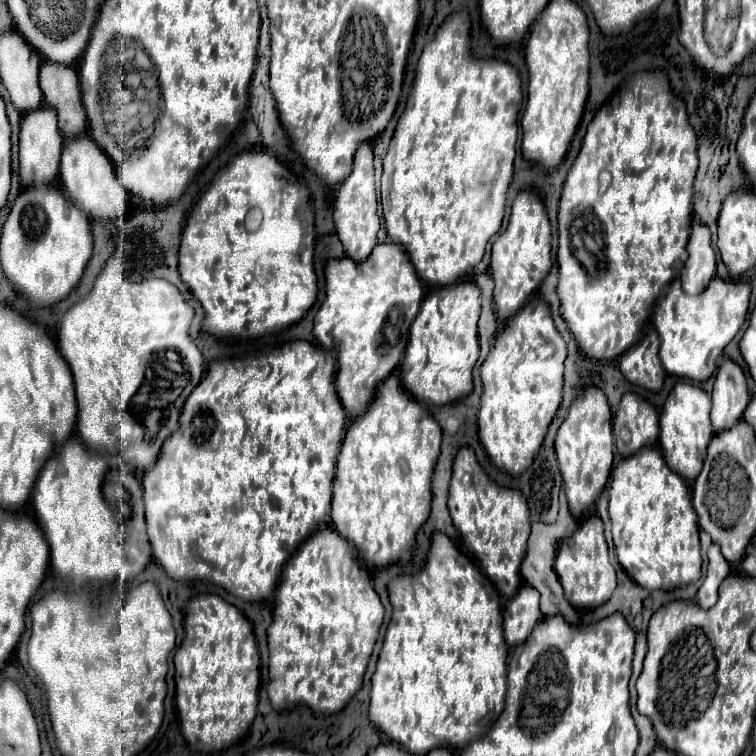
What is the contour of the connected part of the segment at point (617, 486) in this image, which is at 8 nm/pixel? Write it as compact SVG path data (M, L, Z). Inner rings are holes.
M649 447L649 451L623 459L615 467L609 485L609 517L617 561L639 587L647 591L671 591L699 579L699 525L691 491L681 475L665 467L659 449Z

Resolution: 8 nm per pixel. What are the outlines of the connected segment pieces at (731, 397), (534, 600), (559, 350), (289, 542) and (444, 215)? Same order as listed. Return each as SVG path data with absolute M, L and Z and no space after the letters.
M731 359L721 361L719 371L715 375L711 399L713 399L711 423L715 433L727 431L737 421L743 419L751 395L747 389L747 379L743 375L743 369L735 361Z
M521 585L521 591L507 603L503 611L503 631L505 641L511 647L525 643L533 627L543 619L539 609L539 595L533 587Z
M535 297L497 335L491 347L491 353L481 367L483 395L481 395L481 407L479 407L479 441L485 453L489 455L489 459L493 461L493 465L503 469L511 477L517 477L525 469L529 469L533 459L537 457L539 447L543 445L547 429L561 403L565 357L567 357L567 345L553 325L549 307L543 299Z
M293 341L283 347L262 349L260 352L246 356L230 357L209 367L207 377L197 385L193 395L185 401L181 411L179 431L165 441L165 451L161 451L161 459L153 465L153 471L143 477L143 495L145 495L145 519L147 519L147 535L151 541L153 557L163 565L167 577L175 581L209 581L213 585L223 587L231 595L247 601L261 603L273 597L283 565L297 551L297 545L305 541L305 537L313 535L319 525L327 521L331 511L331 483L335 477L335 461L345 437L345 411L341 411L341 403L337 403L337 395L333 395L333 351L319 349L307 341Z
M459 11L459 13L451 15L441 25L441 29L437 31L435 39L425 45L423 55L419 59L413 91L411 91L411 95L407 99L407 109L403 111L403 115L401 115L401 119L397 123L395 135L393 135L393 139L389 143L389 151L387 151L385 159L383 159L381 209L383 209L387 237L407 251L407 255L409 255L409 259L411 259L411 263L413 263L413 267L415 267L415 271L419 275L419 279L425 281L425 283L431 283L431 285L453 285L483 259L487 241L491 239L491 235L495 235L501 229L503 215L505 215L507 189L509 189L509 183L511 183L511 177L513 177L513 159L515 159L515 145L517 145L517 135L519 135L517 115L519 115L519 109L521 109L521 103L523 103L521 77L519 77L517 69L507 65L507 63L501 63L501 61L495 61L495 59L493 61L473 59L469 55L467 45L469 45L469 19L467 19L465 11Z

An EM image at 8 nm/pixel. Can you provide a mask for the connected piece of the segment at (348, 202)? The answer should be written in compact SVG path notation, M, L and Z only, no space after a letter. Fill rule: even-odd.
M363 143L357 149L353 171L345 183L341 183L337 197L335 197L335 211L333 221L337 227L337 235L345 247L345 255L353 261L365 261L373 247L377 245L377 231L379 231L379 217L377 217L377 199L375 199L375 183L373 183L373 151L371 145Z

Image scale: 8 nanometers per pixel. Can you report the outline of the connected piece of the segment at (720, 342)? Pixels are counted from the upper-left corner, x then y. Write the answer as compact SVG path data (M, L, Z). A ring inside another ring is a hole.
M713 277L713 283L709 283L707 291L701 295L685 295L681 285L673 281L653 311L653 325L661 337L659 355L665 371L677 377L707 381L715 371L717 357L745 321L749 295L751 287L747 283L721 281L717 277Z

